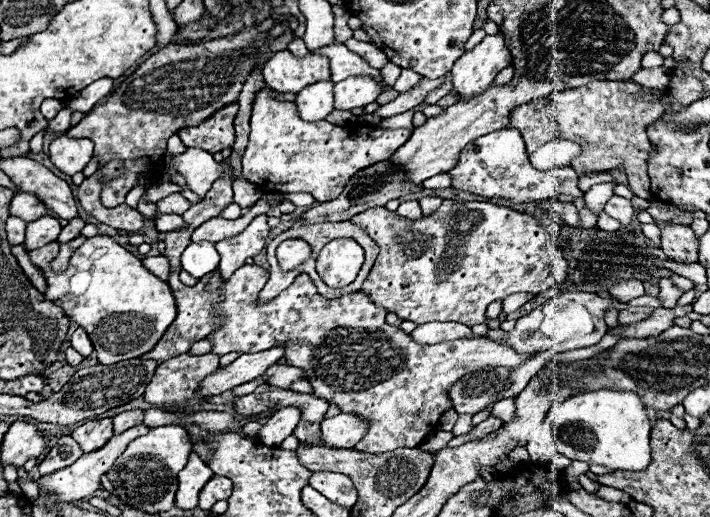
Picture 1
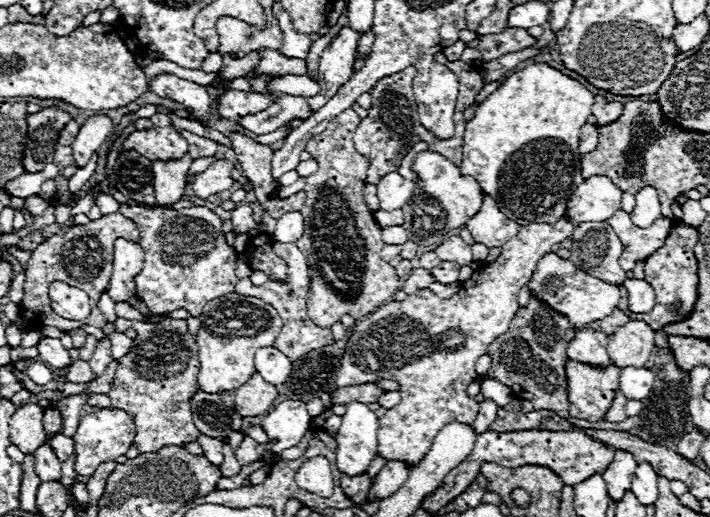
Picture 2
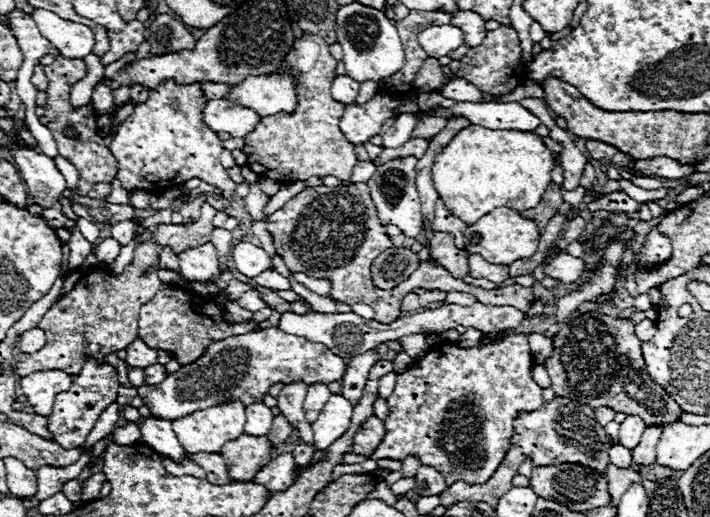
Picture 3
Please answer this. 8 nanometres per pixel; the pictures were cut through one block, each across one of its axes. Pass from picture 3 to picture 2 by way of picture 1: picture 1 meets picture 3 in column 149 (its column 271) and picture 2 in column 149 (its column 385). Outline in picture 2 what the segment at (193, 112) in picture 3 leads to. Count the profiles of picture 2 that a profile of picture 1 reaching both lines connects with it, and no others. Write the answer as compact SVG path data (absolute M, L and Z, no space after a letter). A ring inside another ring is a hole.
M154 126L150 130L136 130L132 132L120 152L124 150L136 150L140 156L146 156L148 160L172 160L172 158L182 158L188 152L186 140L172 128L160 128Z

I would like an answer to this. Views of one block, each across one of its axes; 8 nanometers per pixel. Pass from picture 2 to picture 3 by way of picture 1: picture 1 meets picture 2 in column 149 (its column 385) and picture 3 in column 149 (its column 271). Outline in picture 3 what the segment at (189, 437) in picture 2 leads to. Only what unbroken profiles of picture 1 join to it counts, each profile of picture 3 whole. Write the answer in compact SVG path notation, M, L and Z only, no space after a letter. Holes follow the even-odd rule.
M163 283L156 296L142 306L138 322L138 338L150 346L152 350L166 350L170 352L180 364L190 364L204 352L210 340L220 340L226 336L244 334L254 330L254 324L232 324L228 326L222 318L222 312L216 304L208 302L206 298L198 298L190 292L178 290L170 284Z

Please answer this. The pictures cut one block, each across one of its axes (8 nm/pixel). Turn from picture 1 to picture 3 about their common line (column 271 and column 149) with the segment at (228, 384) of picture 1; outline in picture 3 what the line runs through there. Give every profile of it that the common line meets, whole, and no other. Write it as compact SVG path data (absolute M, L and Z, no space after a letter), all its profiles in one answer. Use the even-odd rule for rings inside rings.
M136 338L132 344L128 344L126 352L128 352L126 364L130 368L142 368L144 370L144 368L148 368L148 366L152 366L152 364L158 362L156 350L144 346L144 342L140 342L140 338Z

